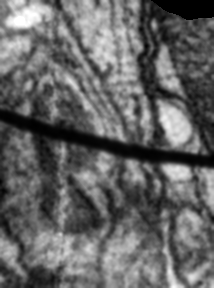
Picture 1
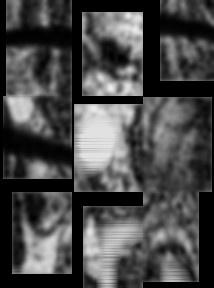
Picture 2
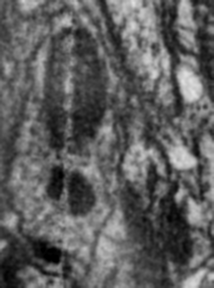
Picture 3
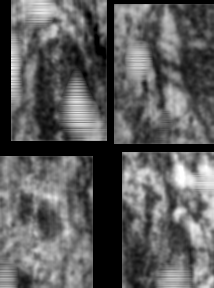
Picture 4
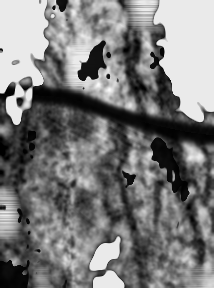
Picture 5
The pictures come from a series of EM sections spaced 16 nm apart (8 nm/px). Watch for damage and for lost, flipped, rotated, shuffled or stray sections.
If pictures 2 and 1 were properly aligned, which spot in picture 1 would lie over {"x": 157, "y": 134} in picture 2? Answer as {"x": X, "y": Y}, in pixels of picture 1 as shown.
{"x": 103, "y": 264}

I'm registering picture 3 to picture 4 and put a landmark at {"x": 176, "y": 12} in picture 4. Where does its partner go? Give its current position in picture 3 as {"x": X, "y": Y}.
{"x": 194, "y": 0}

